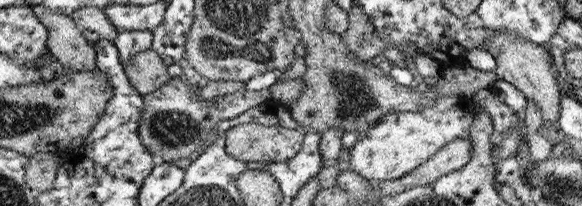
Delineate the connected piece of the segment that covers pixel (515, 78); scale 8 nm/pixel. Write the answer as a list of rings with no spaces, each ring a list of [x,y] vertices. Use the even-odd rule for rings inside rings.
[[[500,30],[499,34],[495,35],[495,39],[492,39],[492,43],[488,45],[488,50],[496,60],[497,79],[511,83],[526,95],[526,99],[533,99],[540,107],[544,125],[552,127],[554,123],[558,124],[561,116],[561,96],[558,82],[552,72],[554,64],[548,51],[541,44],[521,40],[516,32],[510,30]]]

